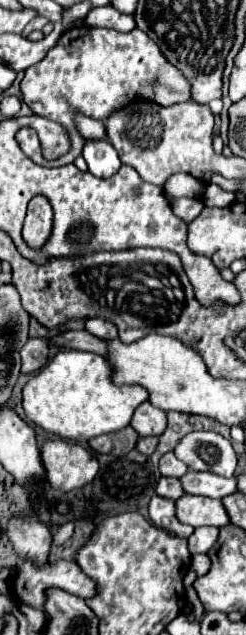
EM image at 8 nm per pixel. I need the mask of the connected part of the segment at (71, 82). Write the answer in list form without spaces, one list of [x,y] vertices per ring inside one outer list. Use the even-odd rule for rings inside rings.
[[[75,26],[63,32],[57,46],[49,50],[45,60],[25,70],[21,94],[23,102],[33,110],[33,114],[61,124],[71,136],[71,150],[53,162],[45,160],[41,150],[23,150],[35,164],[55,168],[73,162],[81,154],[83,136],[73,126],[73,110],[97,120],[105,120],[115,108],[131,102],[135,96],[163,106],[187,102],[189,82],[165,60],[157,44],[139,28],[123,34],[107,28]]]

